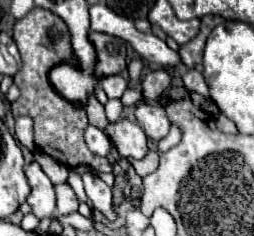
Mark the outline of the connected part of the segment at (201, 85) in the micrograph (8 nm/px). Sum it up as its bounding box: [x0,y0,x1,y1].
[183,68,211,102]

